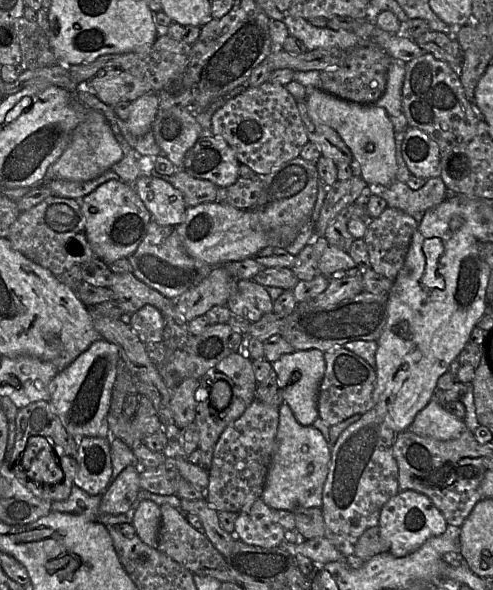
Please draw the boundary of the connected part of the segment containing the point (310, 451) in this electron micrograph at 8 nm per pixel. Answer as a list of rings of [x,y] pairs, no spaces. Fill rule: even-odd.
[[[288,404],[279,407],[279,423],[262,500],[274,510],[297,511],[302,508],[321,508],[323,489],[329,472],[331,446],[320,430],[301,425]]]

